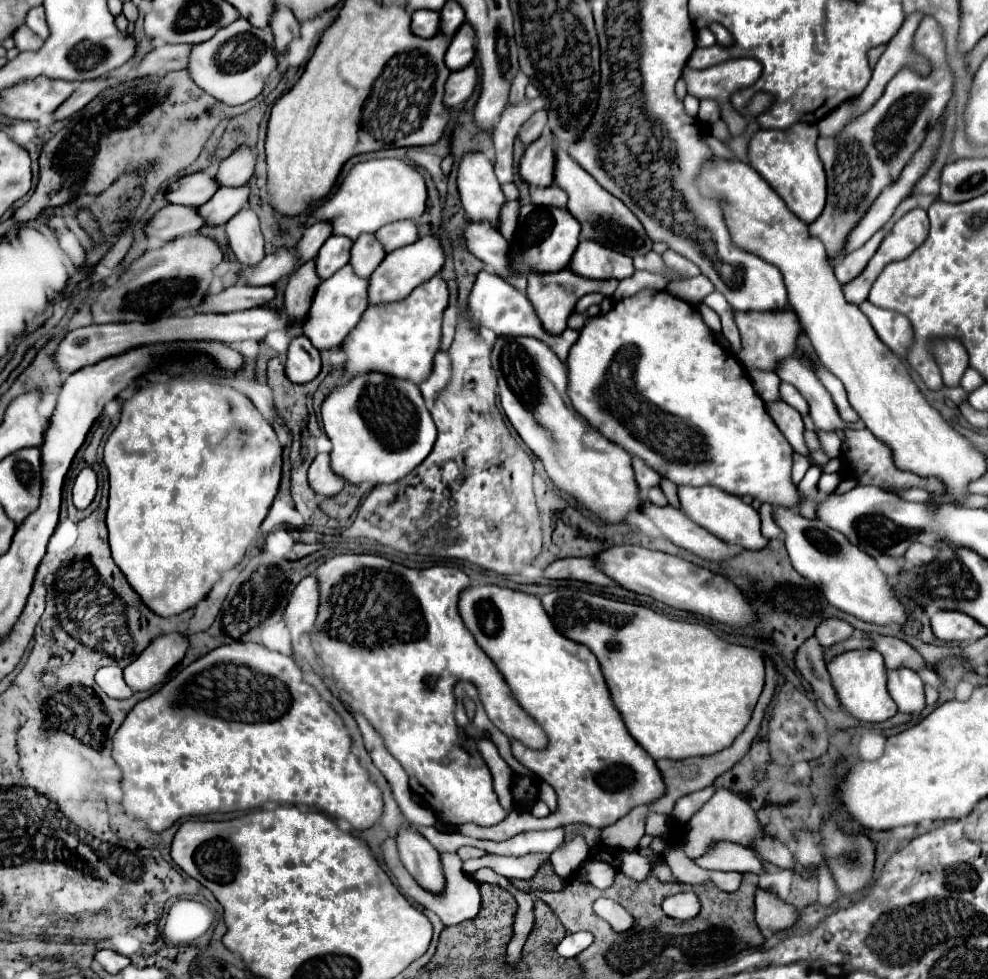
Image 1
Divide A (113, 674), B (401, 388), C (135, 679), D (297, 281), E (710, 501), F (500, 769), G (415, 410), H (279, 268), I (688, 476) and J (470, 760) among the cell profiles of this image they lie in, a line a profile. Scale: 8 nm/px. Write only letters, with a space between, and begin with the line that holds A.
A
B G
C
D
E
F
H
I
J

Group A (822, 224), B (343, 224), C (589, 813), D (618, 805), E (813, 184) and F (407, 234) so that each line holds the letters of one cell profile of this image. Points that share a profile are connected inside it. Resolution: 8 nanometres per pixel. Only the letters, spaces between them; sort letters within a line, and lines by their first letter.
A
B
C D
E
F

